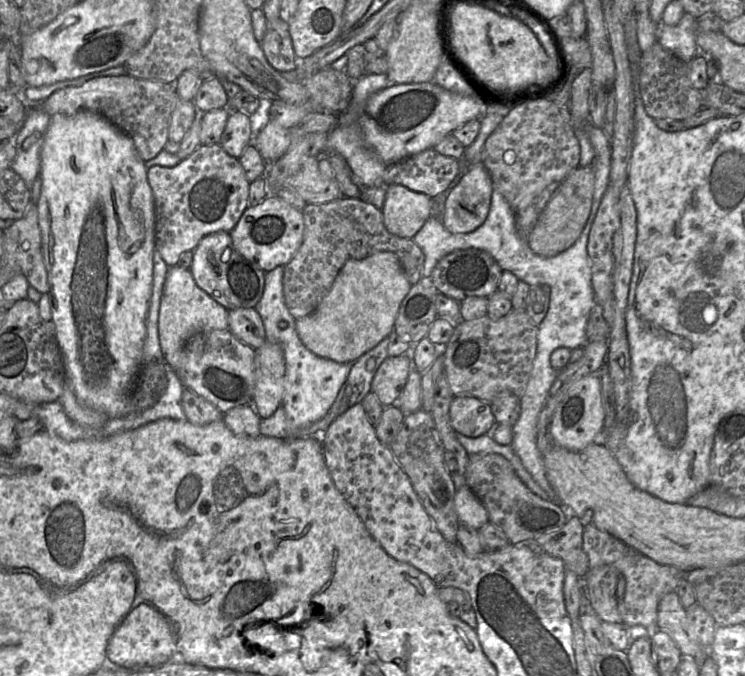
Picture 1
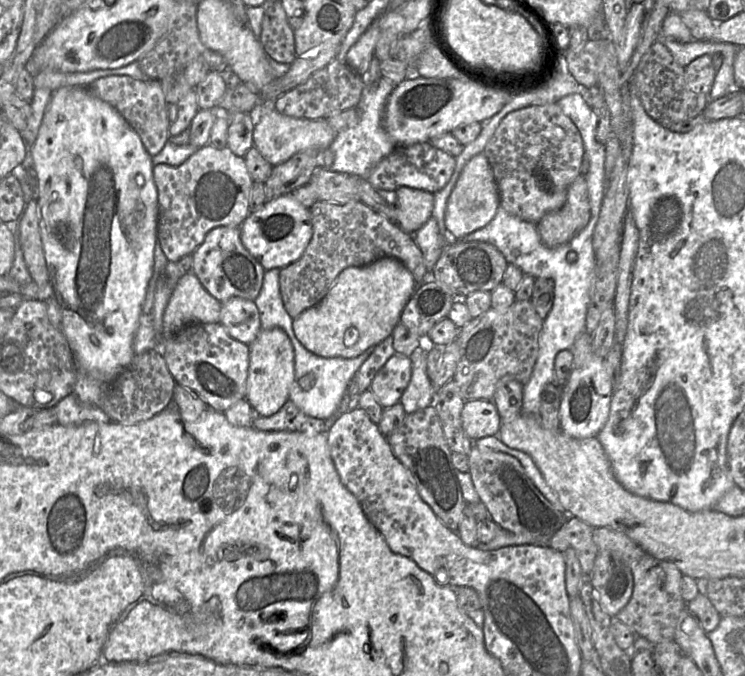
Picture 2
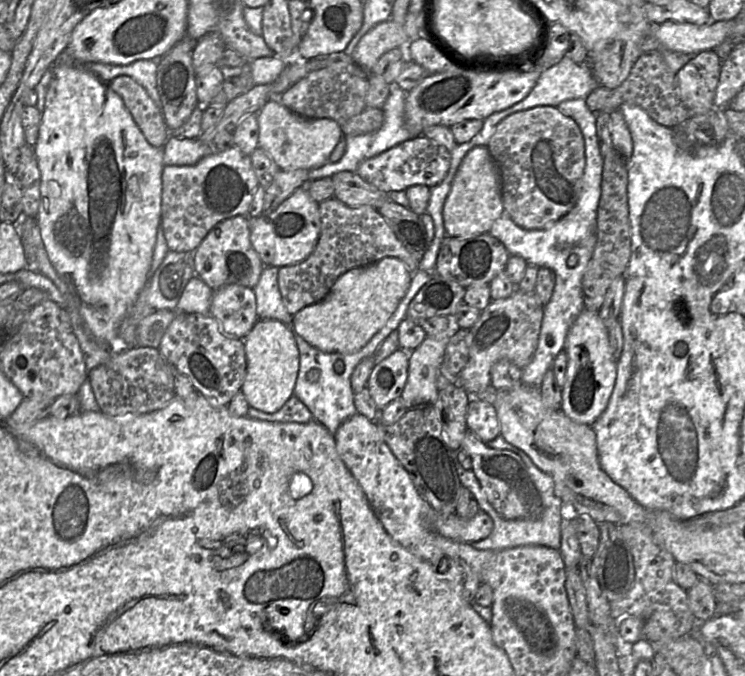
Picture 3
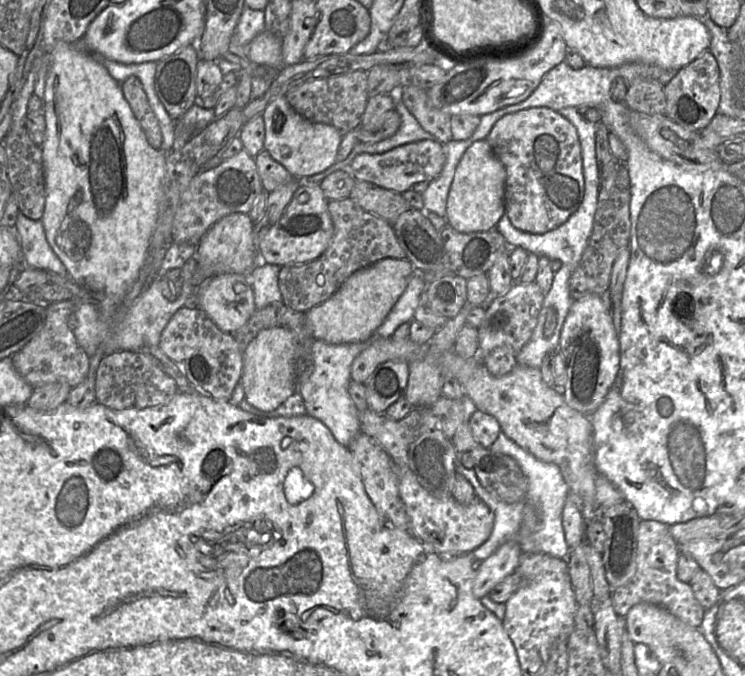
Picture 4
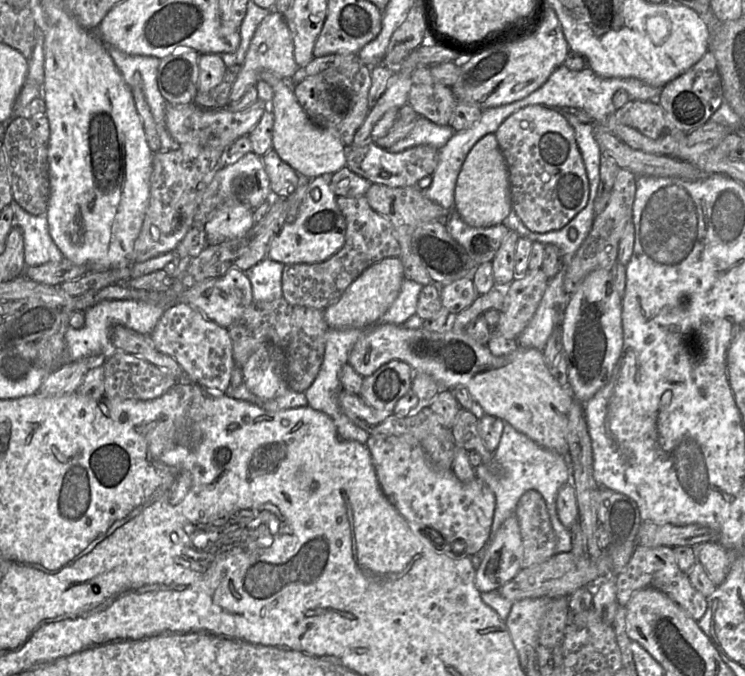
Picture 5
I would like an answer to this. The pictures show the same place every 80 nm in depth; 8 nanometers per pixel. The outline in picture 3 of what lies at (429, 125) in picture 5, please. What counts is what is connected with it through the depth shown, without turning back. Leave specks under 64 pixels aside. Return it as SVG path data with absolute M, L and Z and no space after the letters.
M396 83L389 84L389 95L382 107L384 121L382 126L376 131L363 134L344 136L346 148L340 160L313 168L309 170L308 183L324 177L332 177L335 173L342 171L356 172L358 165L365 159L377 156L382 152L412 138L411 133L407 129L404 120L406 92Z

